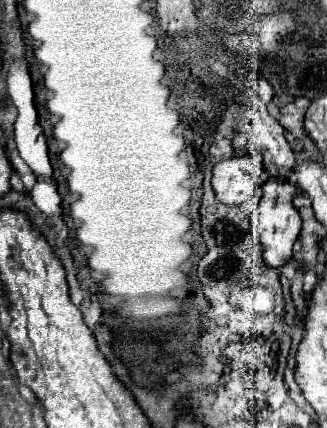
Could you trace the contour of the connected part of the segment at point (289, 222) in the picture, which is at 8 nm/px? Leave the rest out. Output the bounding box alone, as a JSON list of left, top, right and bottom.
[249,180,301,266]

